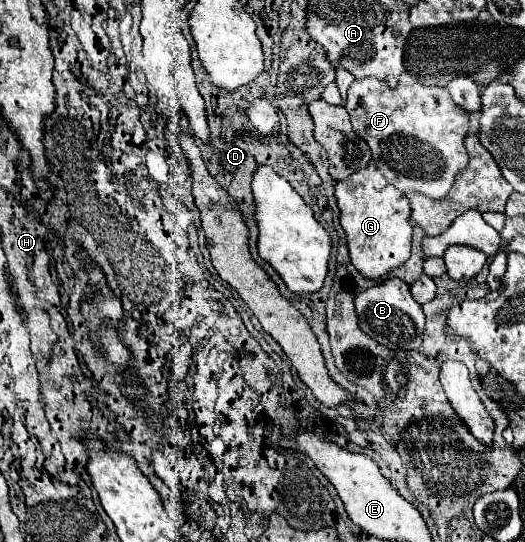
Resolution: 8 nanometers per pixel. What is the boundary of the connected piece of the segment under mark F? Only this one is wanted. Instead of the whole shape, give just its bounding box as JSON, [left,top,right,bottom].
[345,72,469,200]

